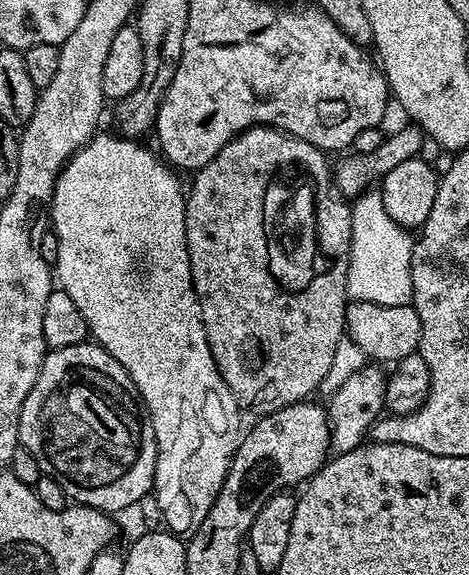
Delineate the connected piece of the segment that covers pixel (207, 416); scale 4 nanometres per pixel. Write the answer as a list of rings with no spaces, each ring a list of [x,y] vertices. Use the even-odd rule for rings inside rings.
[[[118,133],[103,134],[96,134],[95,138],[88,141],[64,165],[63,170],[55,179],[55,192],[49,208],[49,223],[53,228],[53,234],[57,237],[57,261],[53,264],[53,271],[57,276],[58,286],[65,293],[69,293],[69,297],[73,297],[73,305],[81,313],[81,317],[85,317],[90,338],[105,348],[123,366],[125,373],[129,373],[137,393],[143,399],[143,403],[147,407],[147,414],[151,416],[155,444],[157,445],[153,500],[155,499],[160,513],[163,514],[162,526],[173,535],[187,537],[192,531],[198,529],[201,521],[205,521],[209,509],[213,509],[213,501],[225,481],[227,470],[231,468],[231,461],[235,457],[235,450],[239,448],[241,438],[241,430],[239,431],[241,408],[236,403],[231,390],[225,385],[225,381],[213,361],[213,353],[209,349],[209,341],[203,324],[203,314],[199,308],[199,298],[195,296],[195,286],[191,280],[187,234],[185,233],[187,200],[184,184],[183,187],[179,184],[178,177],[180,178],[180,176],[154,150],[151,152],[149,148],[142,147],[142,142],[128,139]],[[95,187],[120,187],[123,190],[123,195],[98,195],[95,192]]]

